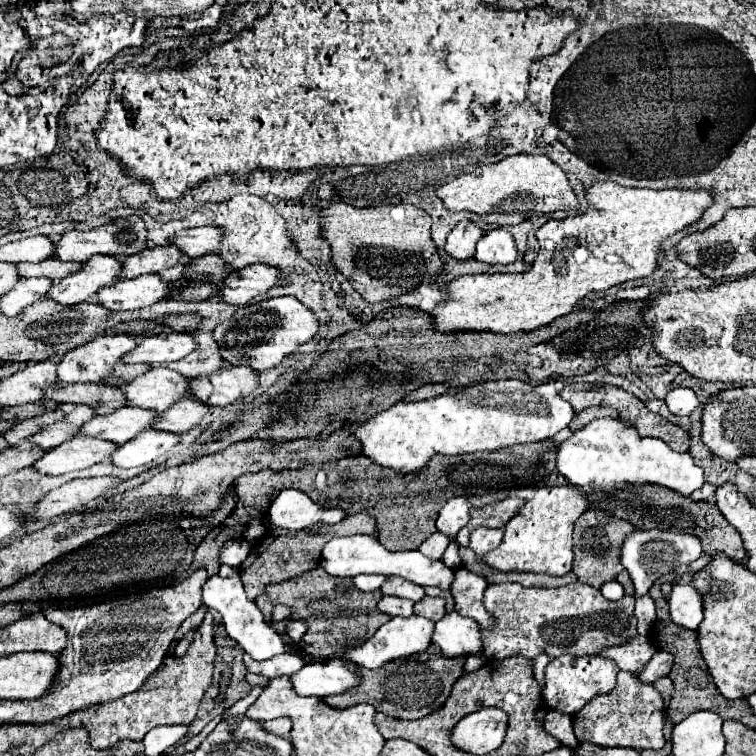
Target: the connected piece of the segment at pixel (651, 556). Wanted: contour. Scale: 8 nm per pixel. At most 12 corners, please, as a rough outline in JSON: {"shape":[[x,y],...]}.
{"shape":[[635,530],[621,560],[647,594],[657,578],[695,562],[693,534]]}

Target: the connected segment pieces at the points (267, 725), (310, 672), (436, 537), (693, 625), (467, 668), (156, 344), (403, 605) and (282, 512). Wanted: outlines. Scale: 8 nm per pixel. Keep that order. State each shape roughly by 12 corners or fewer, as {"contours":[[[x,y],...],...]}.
{"contours":[[[287,718],[267,720],[263,728],[269,734],[289,736],[291,722]],[[307,664],[291,682],[301,696],[327,698],[355,688],[357,664]],[[435,532],[419,546],[419,552],[441,560],[449,538]],[[673,584],[669,612],[675,624],[697,630],[703,596],[691,584]],[[481,654],[465,660],[463,674],[473,674],[483,666]],[[161,332],[139,340],[123,362],[161,364],[197,348],[189,332]],[[383,596],[379,610],[389,616],[411,616],[413,602]],[[281,490],[267,518],[295,532],[317,522],[337,524],[341,510],[315,504],[301,490]]]}

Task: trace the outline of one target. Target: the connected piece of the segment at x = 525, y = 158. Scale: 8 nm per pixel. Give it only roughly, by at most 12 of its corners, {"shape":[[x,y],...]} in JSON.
{"shape":[[545,154],[507,156],[437,188],[449,210],[515,226],[579,210]]}

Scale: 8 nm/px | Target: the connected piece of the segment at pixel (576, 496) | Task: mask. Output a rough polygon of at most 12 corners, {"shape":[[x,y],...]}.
{"shape":[[539,488],[479,560],[499,572],[563,576],[577,488]]}

